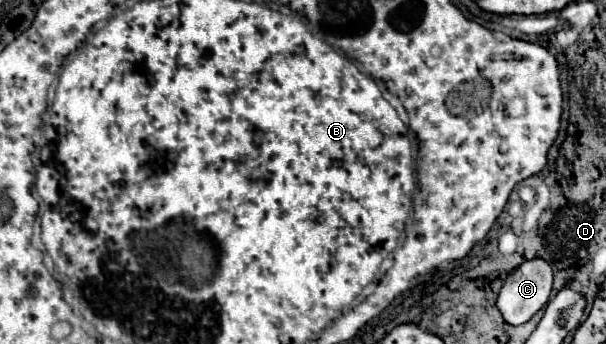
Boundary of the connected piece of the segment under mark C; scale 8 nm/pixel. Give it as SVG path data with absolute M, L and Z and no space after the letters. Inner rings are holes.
M534 258L518 266L500 288L496 308L510 326L526 324L552 292L552 268L548 262Z

